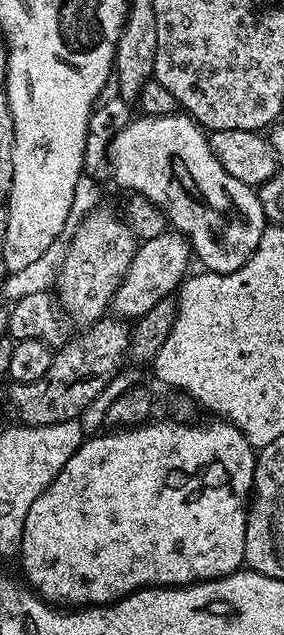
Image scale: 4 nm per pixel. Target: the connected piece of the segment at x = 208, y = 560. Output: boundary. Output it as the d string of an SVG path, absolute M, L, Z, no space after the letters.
M148 421L142 423L141 426L110 430L110 439L86 438L85 442L81 444L81 448L71 457L71 461L67 461L64 469L53 478L49 488L39 497L35 497L35 505L31 505L31 509L27 513L27 521L23 525L23 537L21 538L19 556L21 555L21 567L25 570L24 582L32 587L42 599L54 605L108 605L116 603L118 599L124 599L126 595L132 595L134 591L139 591L143 587L188 587L191 583L206 583L209 579L222 579L224 575L230 575L242 570L245 563L245 520L253 490L253 471L257 468L255 448L248 443L247 437L243 437L243 433L239 433L239 429L235 429L235 425L230 423L224 421L212 421L213 423L177 422L181 423L154 423L154 421Z

